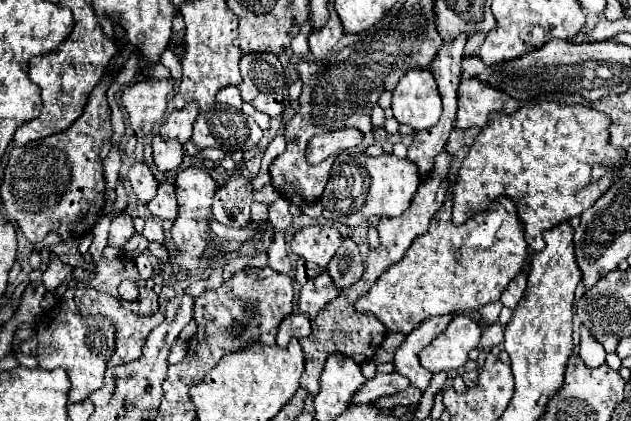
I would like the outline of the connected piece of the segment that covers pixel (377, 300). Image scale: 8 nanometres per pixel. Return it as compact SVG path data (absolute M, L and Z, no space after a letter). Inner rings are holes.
M448 198L430 220L428 232L412 242L406 256L390 266L368 294L358 298L356 312L372 312L388 332L408 334L422 318L476 310L500 298L508 282L522 270L528 250L512 200L496 198L486 212L472 216L462 226L454 226L450 216Z

